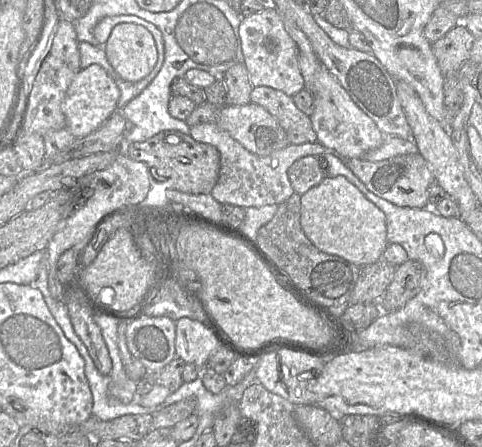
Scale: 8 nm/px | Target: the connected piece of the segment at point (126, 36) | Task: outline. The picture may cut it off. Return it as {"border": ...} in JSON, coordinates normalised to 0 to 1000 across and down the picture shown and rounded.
{"border":[[[276,51],[239,58],[216,112],[241,161],[268,183],[286,183],[309,168],[328,130],[315,76]]]}

